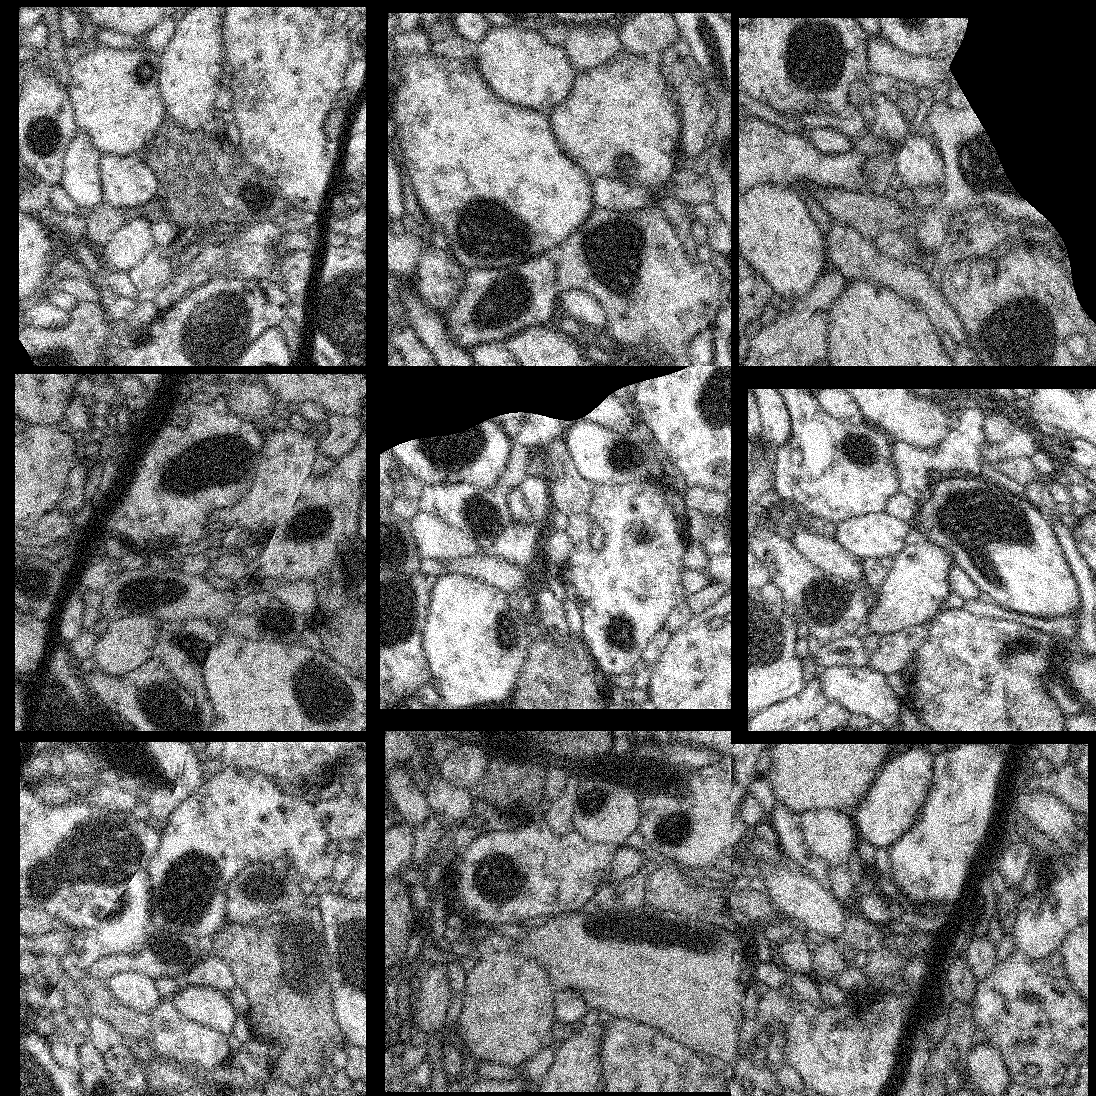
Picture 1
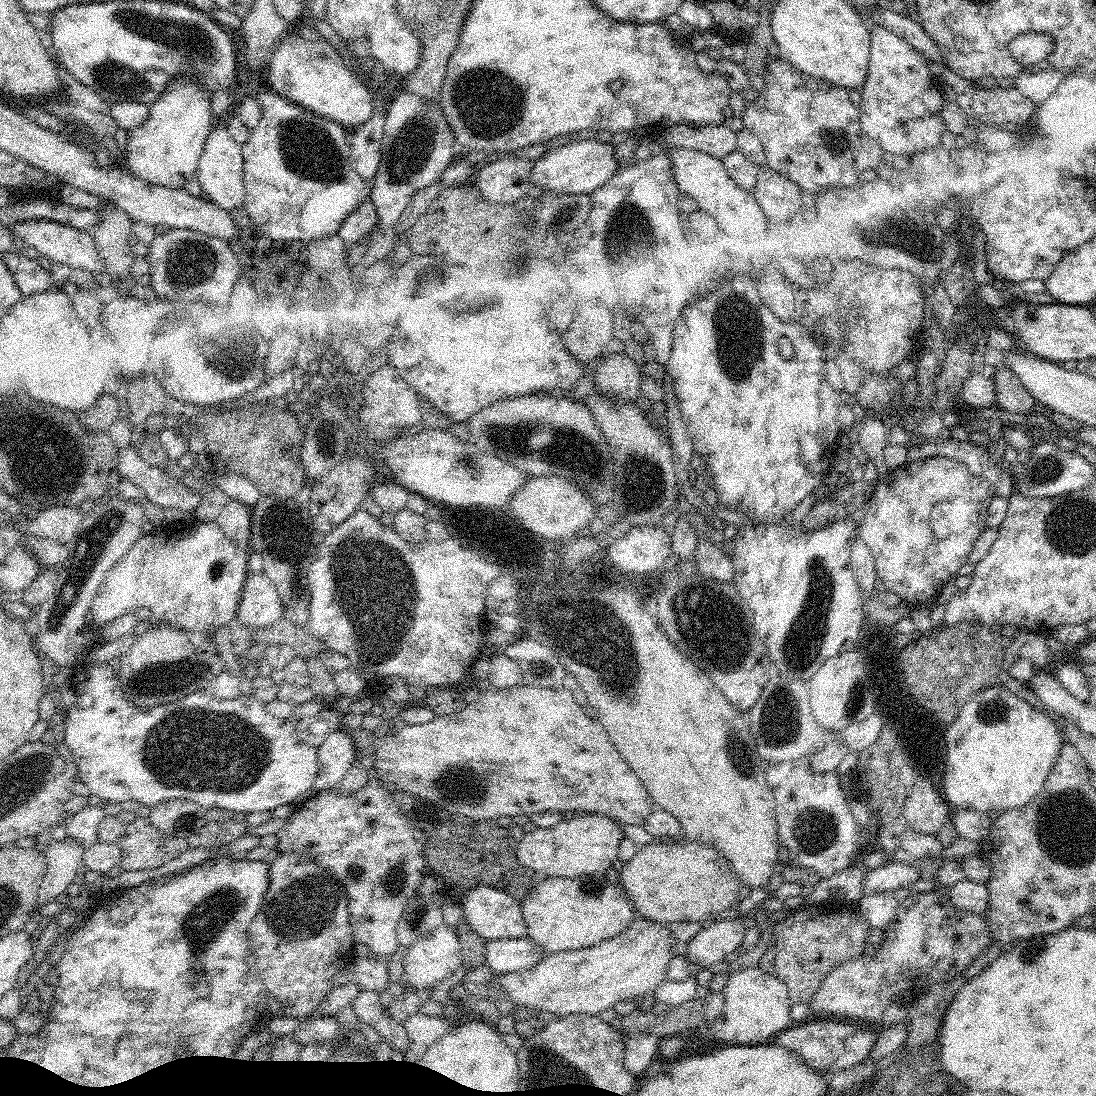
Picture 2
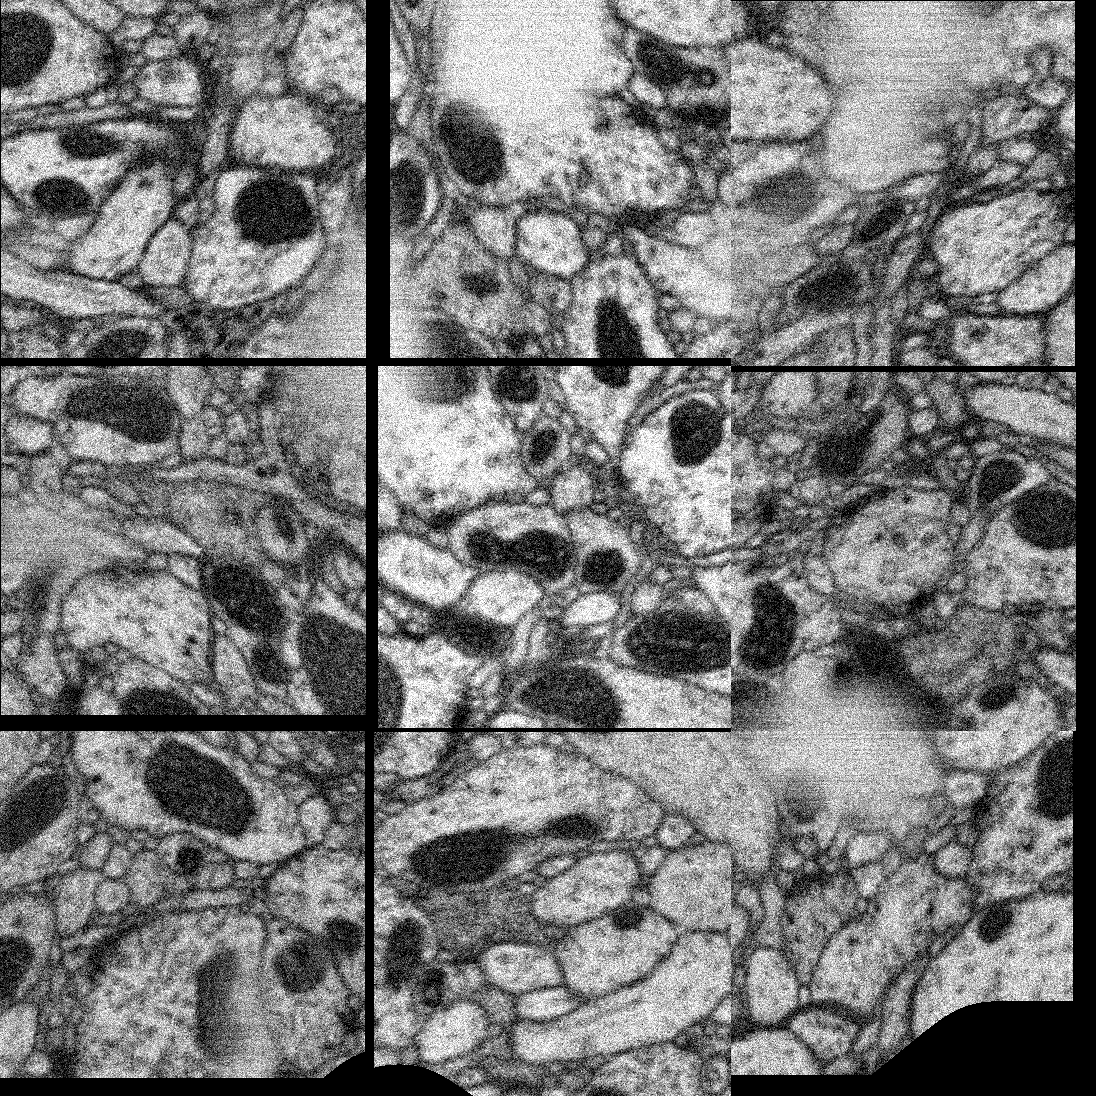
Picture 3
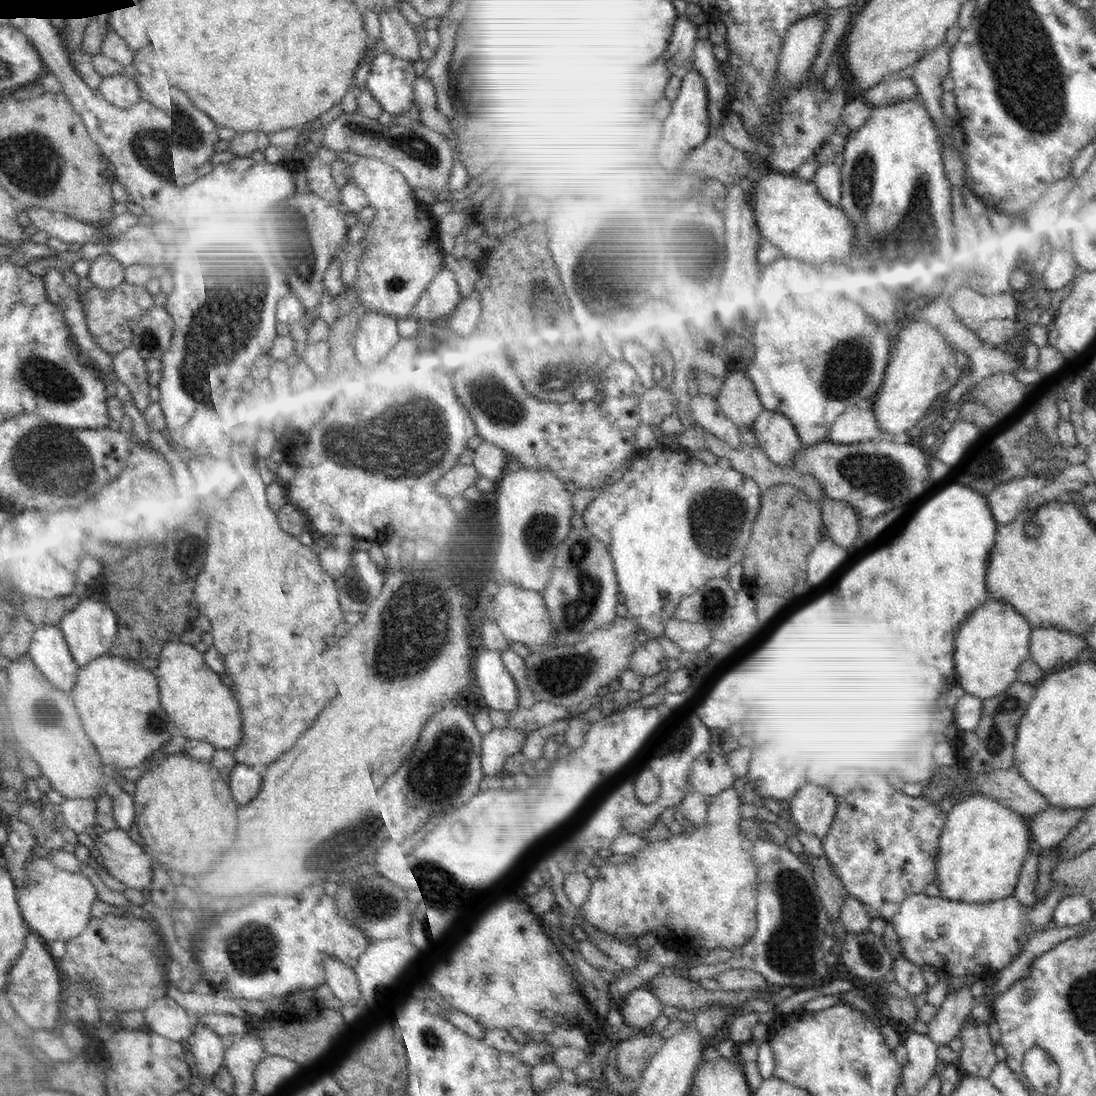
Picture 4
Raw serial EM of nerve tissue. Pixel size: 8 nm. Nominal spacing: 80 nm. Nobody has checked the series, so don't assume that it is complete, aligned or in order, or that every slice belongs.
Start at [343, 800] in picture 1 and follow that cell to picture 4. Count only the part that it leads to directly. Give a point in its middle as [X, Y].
[655, 405]

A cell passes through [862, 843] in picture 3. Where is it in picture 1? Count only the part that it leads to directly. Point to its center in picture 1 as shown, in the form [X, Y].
[414, 809]

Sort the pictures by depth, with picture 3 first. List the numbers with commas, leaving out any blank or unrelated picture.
3, 2, 4, 1

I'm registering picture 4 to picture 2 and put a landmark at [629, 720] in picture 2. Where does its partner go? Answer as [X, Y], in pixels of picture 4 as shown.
[346, 728]

